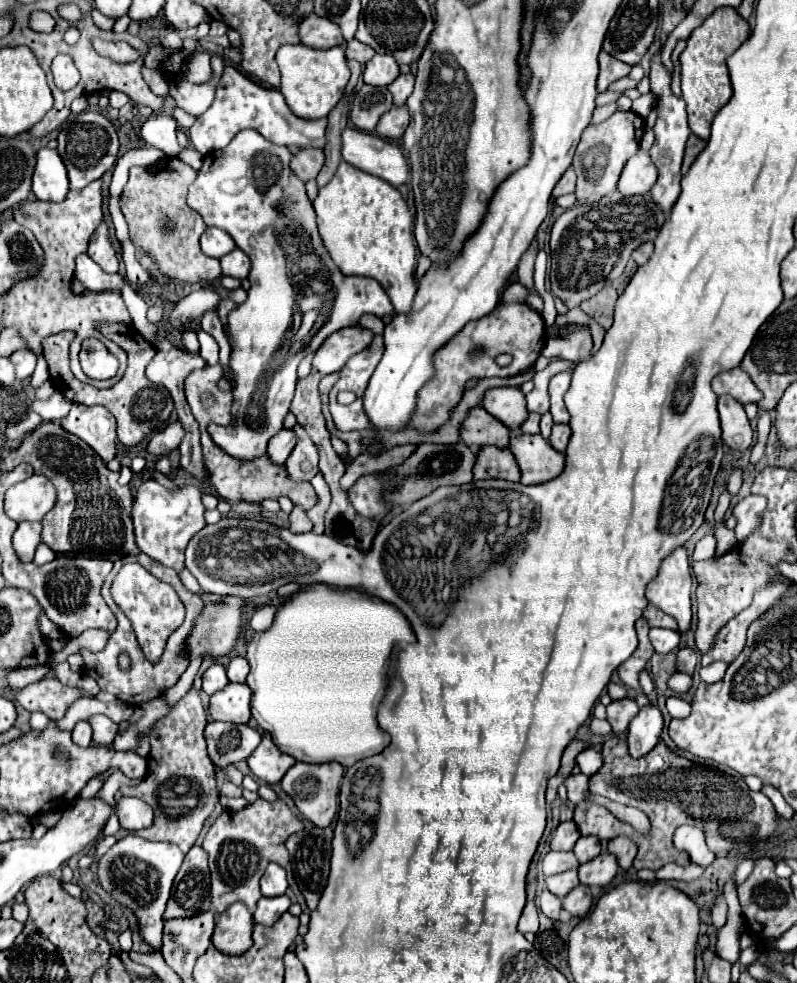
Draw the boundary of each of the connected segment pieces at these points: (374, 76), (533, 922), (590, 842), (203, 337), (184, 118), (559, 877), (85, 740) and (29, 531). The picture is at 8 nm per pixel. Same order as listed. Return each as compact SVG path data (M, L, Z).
M375 54L363 70L365 84L389 86L399 76L399 66L391 54Z
M527 902L525 910L523 910L523 916L519 920L519 930L523 934L529 934L529 932L537 934L537 930L539 930L539 916L537 916L535 902Z
M581 836L581 838L577 840L573 852L575 852L579 864L585 864L585 862L589 862L591 858L599 856L599 852L601 852L601 844L599 844L599 840L597 840L595 836L585 836L585 838Z
M199 330L197 336L199 336L199 342L201 342L199 356L205 358L205 362L211 364L211 366L217 364L217 362L219 362L219 358L217 358L217 354L219 354L219 346L215 344L215 340L213 340L207 332L203 332L203 330Z
M175 108L175 120L177 120L177 124L187 132L187 130L193 126L195 116L187 114L187 112L185 112L185 110L181 110L181 108Z
M567 870L567 872L561 872L561 874L555 874L555 876L549 876L545 880L547 884L547 890L553 892L555 896L563 898L565 894L569 894L575 886L579 886L579 878L577 878L577 870Z
M81 720L81 722L75 724L75 728L73 728L73 740L77 744L81 744L81 746L91 746L91 726L89 726L89 722Z
M21 522L13 534L13 548L21 562L33 562L35 548L41 542L41 522Z

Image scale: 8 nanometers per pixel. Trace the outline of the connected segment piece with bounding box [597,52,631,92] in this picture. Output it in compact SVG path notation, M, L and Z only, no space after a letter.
M601 52L599 54L599 80L597 80L597 90L599 92L605 92L609 84L613 84L615 80L627 76L631 72L631 66L629 64L623 64L619 60L615 60L611 54L607 52Z

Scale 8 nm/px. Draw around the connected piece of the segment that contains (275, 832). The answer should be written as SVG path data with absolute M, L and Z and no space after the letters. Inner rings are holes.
M259 798L255 804L249 804L239 812L221 812L203 840L203 848L209 854L213 910L221 914L233 902L243 902L249 910L253 910L261 898L259 878L263 876L267 864L276 862L285 868L290 863L291 856L285 848L285 840L299 830L303 830L303 822L283 800L267 802Z

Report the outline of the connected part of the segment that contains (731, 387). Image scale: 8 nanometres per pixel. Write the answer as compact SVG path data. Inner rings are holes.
M733 368L733 370L721 372L719 376L715 376L713 392L717 396L729 394L741 404L749 404L749 402L759 402L761 400L761 392L751 382L747 372L743 372L741 368Z

